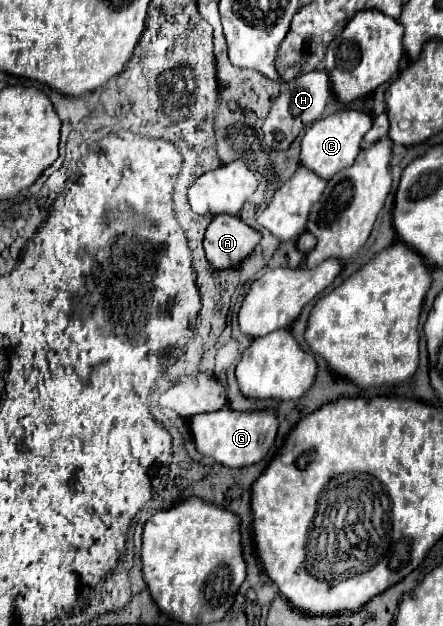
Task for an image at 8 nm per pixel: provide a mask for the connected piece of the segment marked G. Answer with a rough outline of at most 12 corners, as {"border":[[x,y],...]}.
{"border":[[274,410],[196,414],[196,450],[228,468],[260,462]]}

